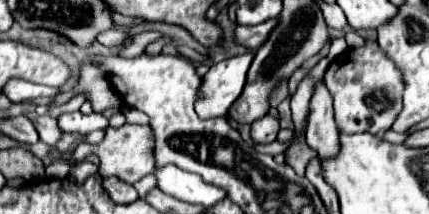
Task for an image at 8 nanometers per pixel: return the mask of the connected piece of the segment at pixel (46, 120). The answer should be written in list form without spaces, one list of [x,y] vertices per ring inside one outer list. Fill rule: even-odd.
[[[30,112],[26,114],[32,122],[36,122],[36,130],[40,134],[40,140],[48,146],[56,146],[58,140],[62,138],[62,130],[58,126],[58,120],[52,118],[50,114],[44,114],[44,116],[36,116],[36,112]]]

